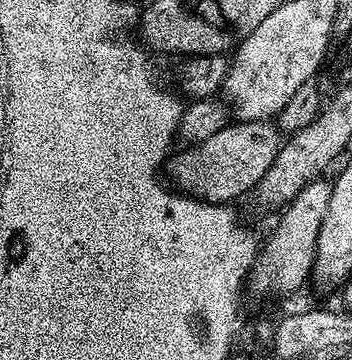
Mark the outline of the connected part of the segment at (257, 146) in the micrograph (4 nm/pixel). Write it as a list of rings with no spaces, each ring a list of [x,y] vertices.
[[[232,121],[218,129],[214,137],[185,146],[185,151],[177,150],[166,164],[166,172],[172,178],[171,186],[183,194],[203,199],[205,203],[232,205],[247,191],[255,192],[259,188],[262,177],[266,177],[270,165],[274,165],[274,157],[278,157],[281,142],[282,132],[275,122]]]

